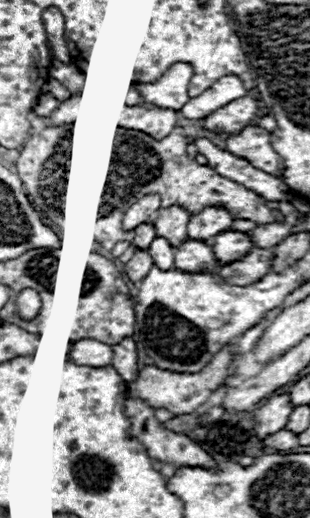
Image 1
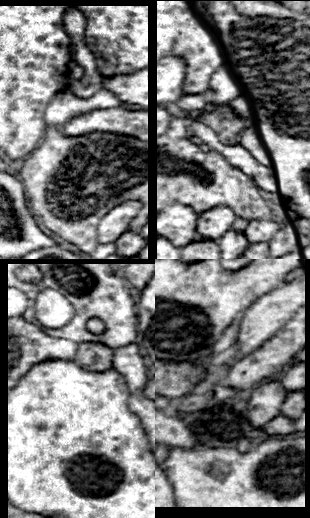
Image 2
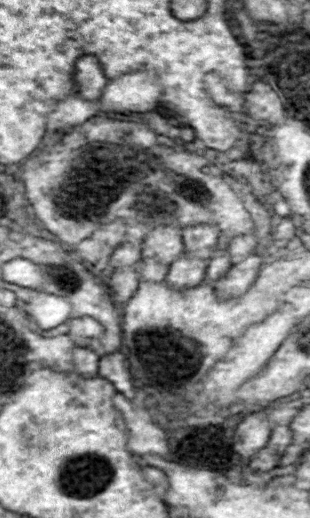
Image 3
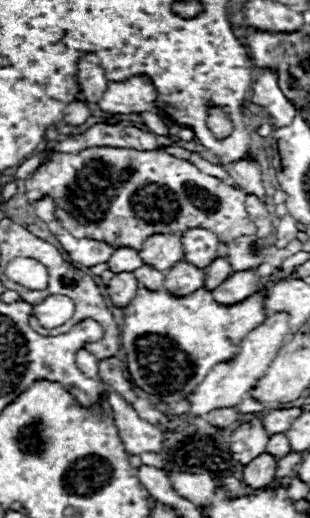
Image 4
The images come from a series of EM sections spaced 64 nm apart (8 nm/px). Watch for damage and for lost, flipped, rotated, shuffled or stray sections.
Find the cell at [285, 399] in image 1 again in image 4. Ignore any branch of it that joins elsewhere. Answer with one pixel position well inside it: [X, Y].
[247, 442]

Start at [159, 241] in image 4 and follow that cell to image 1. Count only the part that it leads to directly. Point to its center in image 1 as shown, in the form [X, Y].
[173, 223]

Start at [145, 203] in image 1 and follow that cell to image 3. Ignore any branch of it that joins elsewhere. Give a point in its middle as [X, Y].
[102, 243]

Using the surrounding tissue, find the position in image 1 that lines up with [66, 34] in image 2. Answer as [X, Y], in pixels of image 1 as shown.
[47, 34]

